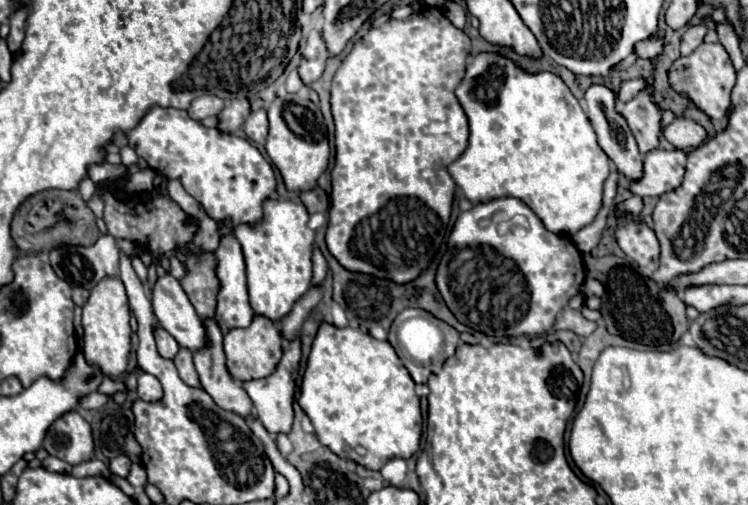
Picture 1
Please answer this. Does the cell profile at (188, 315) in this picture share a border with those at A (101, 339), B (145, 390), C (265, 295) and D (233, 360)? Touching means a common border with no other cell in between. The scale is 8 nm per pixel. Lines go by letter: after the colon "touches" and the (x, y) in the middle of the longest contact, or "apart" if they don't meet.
A: apart
B: apart
C: apart
D: apart

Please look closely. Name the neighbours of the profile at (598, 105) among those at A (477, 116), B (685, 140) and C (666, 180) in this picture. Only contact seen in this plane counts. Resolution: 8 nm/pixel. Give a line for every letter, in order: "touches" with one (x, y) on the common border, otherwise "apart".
A: touches (595, 134)
B: apart
C: touches (643, 171)

